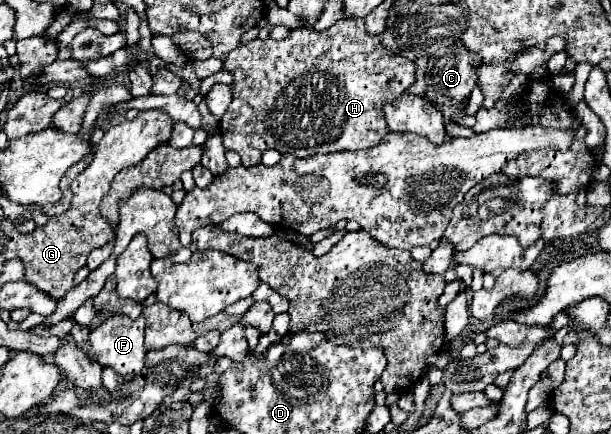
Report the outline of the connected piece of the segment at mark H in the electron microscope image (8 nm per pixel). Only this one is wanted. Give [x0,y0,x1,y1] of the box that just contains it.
[220,20,414,168]

